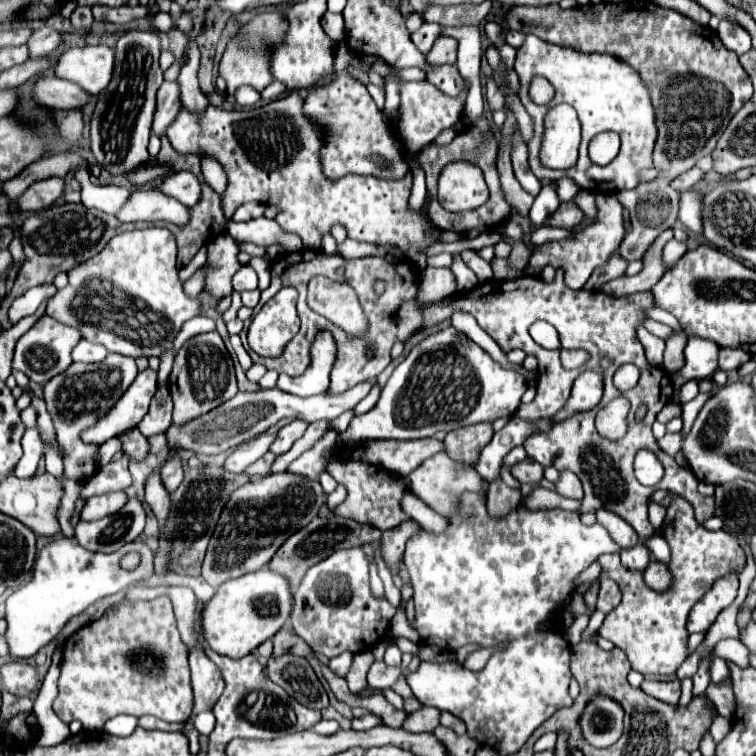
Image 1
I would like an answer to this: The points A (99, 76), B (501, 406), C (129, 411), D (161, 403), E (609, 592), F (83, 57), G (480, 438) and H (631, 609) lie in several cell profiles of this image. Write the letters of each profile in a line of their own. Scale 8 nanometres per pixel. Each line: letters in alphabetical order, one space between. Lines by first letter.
A F
B
C
D
E
G
H

